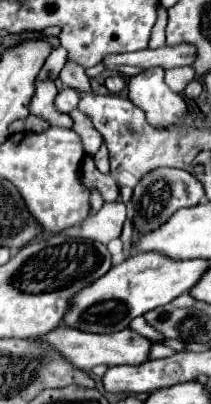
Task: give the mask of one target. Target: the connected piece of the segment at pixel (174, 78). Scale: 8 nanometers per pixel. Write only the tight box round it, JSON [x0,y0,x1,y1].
[164,67,194,93]

